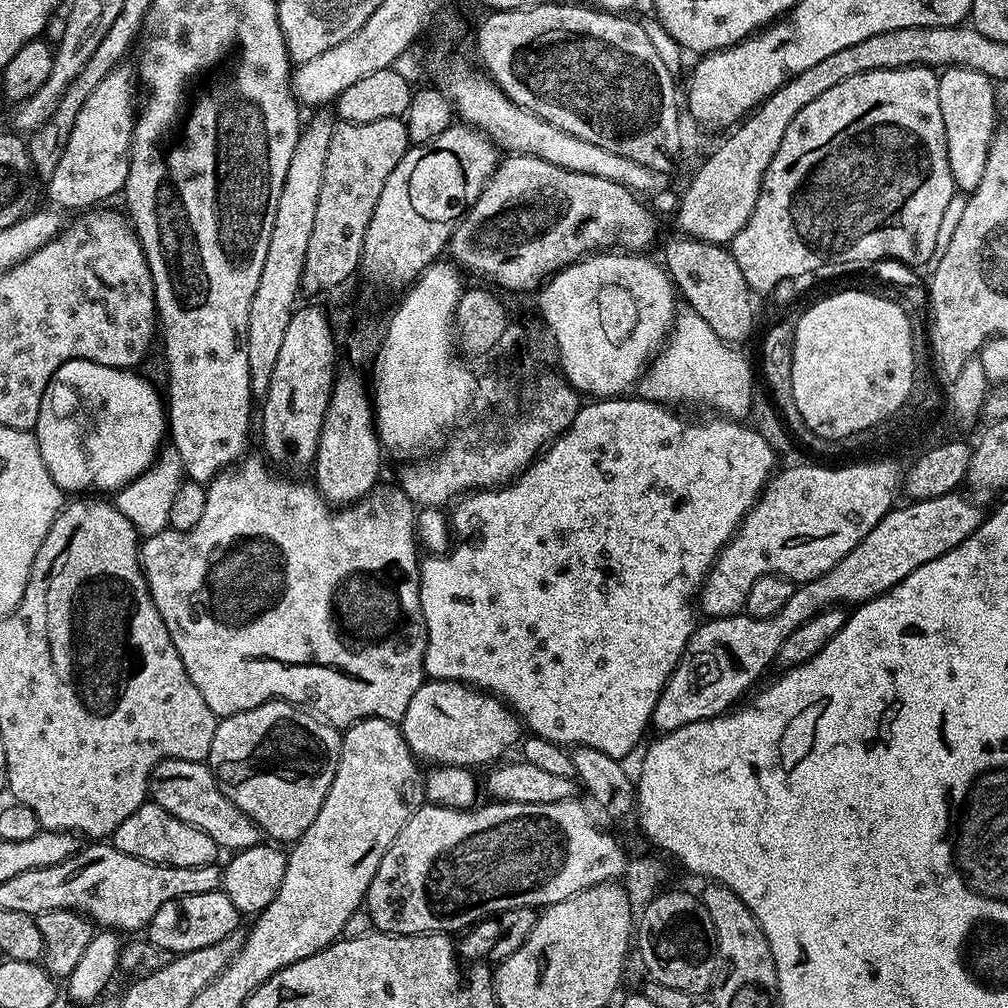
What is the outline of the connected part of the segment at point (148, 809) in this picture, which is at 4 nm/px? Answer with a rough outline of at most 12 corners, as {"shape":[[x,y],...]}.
{"shape":[[141,804],[110,837],[122,854],[170,866],[216,864],[214,838]]}

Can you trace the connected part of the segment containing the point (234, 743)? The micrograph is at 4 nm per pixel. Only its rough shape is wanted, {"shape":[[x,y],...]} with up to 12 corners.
{"shape":[[286,700],[217,723],[206,763],[265,837],[295,842],[340,761]]}

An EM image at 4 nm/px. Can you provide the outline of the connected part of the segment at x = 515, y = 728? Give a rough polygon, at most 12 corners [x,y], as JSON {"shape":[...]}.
{"shape":[[425,679],[399,726],[432,766],[491,765],[522,736],[503,700]]}

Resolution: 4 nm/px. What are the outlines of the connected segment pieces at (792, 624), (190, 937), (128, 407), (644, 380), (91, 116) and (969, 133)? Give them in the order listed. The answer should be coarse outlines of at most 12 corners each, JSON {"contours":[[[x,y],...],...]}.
{"contours":[[[959,491],[893,507],[773,616],[705,619],[650,717],[727,713],[825,608],[859,606],[970,538]],[[224,891],[163,904],[146,936],[179,954],[241,927]],[[66,362],[34,435],[65,494],[156,461],[166,404],[135,371]],[[681,311],[639,395],[752,410],[752,368]],[[125,66],[82,102],[55,207],[88,210],[123,189],[132,150]],[[973,68],[939,73],[952,183],[982,182],[998,131],[997,85]]]}

